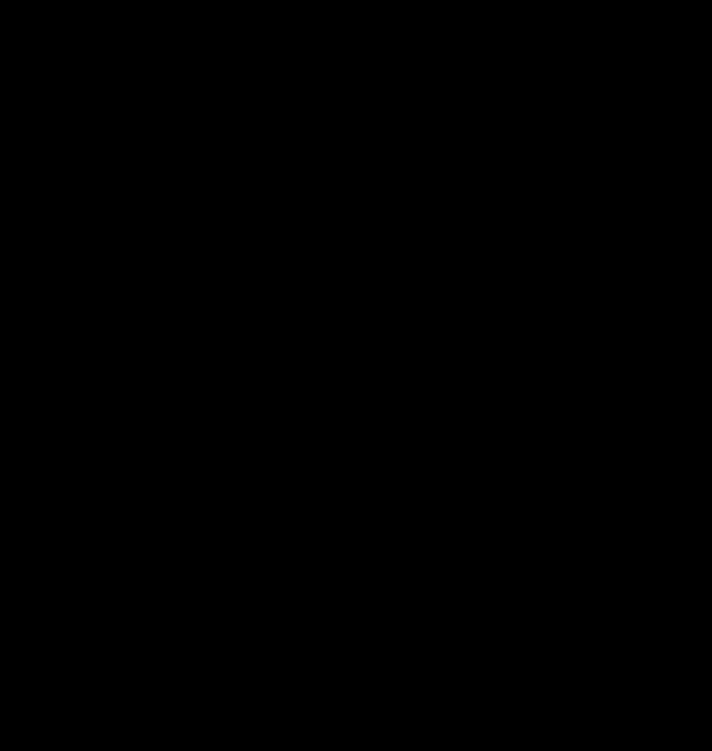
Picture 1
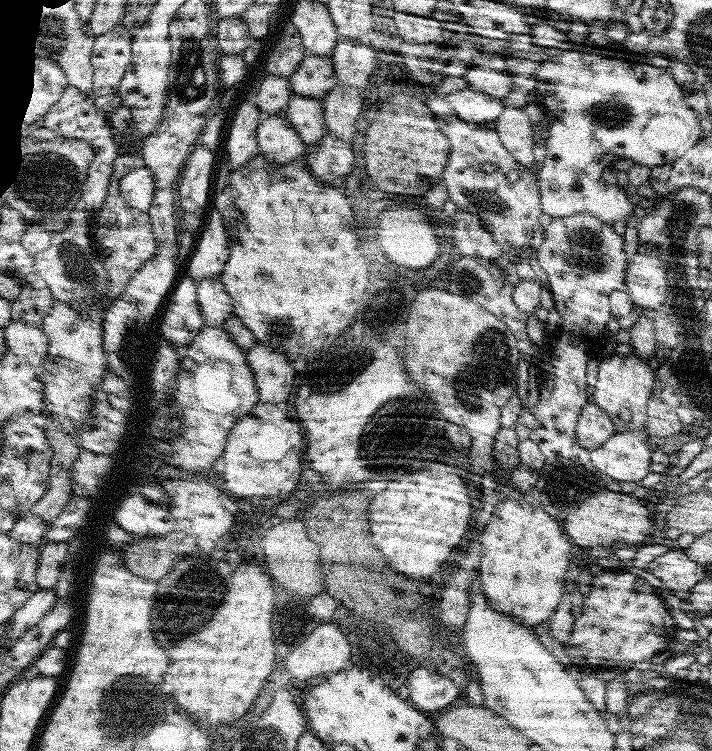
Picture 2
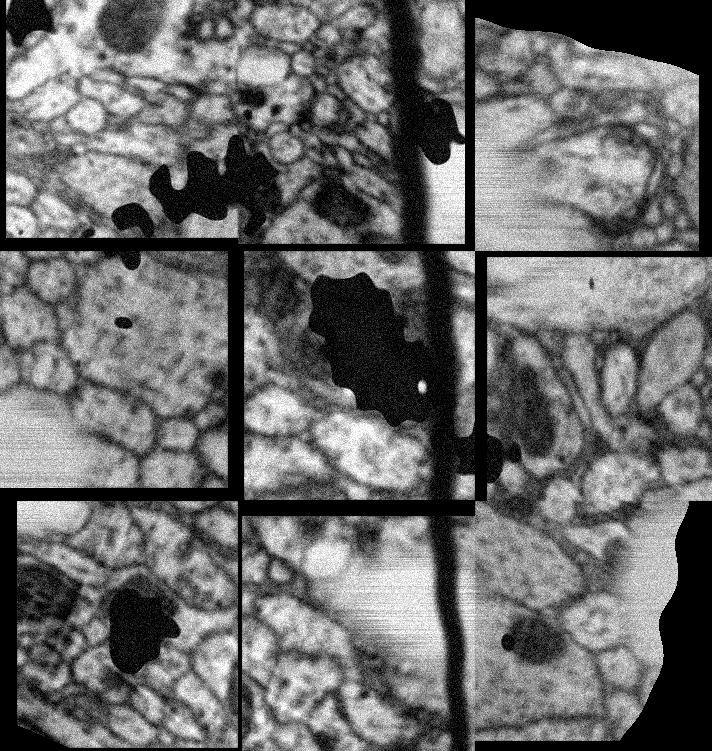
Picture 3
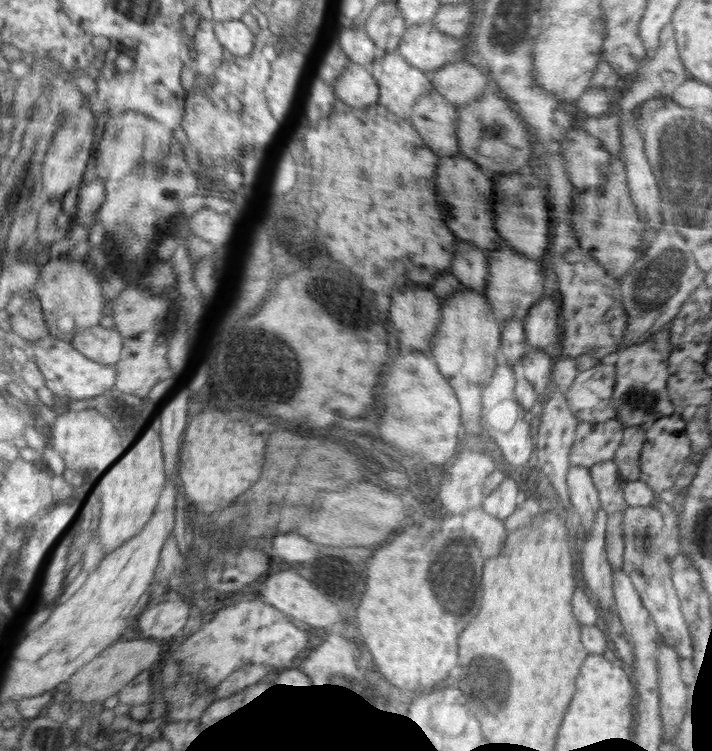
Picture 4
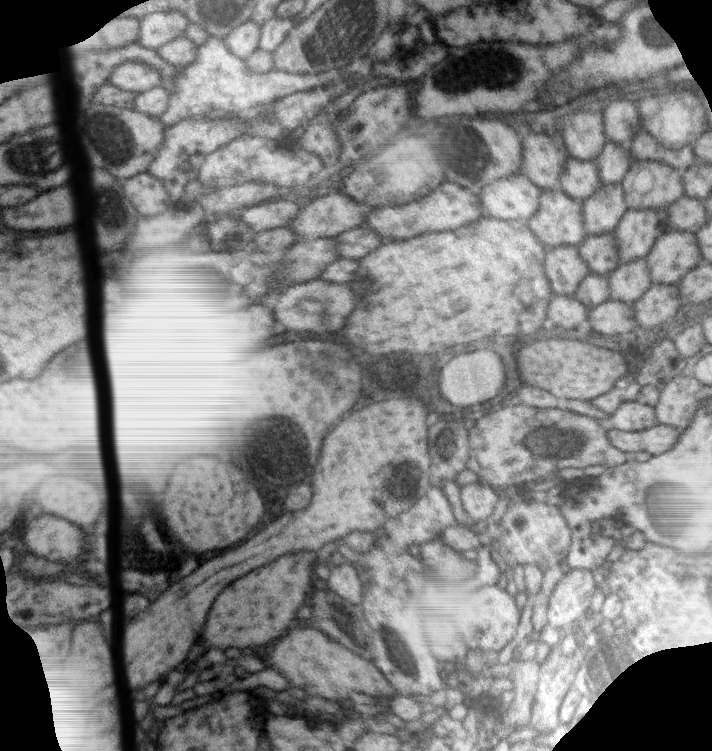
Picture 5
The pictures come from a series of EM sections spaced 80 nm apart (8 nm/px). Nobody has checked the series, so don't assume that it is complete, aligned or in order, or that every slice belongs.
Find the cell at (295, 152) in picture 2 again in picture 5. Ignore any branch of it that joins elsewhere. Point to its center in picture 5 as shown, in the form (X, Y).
(564, 272)

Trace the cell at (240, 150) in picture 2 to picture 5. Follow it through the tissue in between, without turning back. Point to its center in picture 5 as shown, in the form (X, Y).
(560, 221)

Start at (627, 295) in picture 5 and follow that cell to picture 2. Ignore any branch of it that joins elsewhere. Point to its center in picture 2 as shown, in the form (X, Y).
(318, 73)

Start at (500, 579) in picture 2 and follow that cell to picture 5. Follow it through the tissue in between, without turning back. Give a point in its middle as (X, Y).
(249, 614)

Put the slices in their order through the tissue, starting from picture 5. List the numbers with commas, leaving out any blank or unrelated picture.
5, 3, 4, 2

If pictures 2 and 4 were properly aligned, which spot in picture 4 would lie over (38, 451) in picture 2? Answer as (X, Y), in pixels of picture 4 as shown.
(658, 430)

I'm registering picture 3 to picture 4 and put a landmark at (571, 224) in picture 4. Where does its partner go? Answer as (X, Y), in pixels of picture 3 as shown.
(121, 515)

